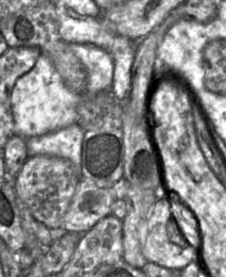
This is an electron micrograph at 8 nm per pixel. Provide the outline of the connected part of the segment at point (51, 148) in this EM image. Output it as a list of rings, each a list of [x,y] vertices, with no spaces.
[[[75,123],[42,136],[26,138],[27,153],[29,157],[47,155],[69,160],[80,172],[83,137],[84,130]]]

